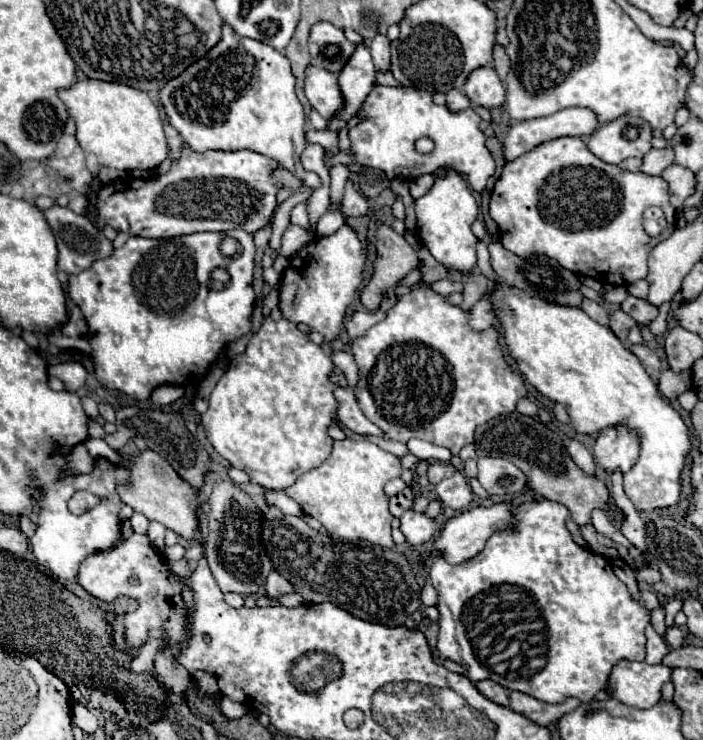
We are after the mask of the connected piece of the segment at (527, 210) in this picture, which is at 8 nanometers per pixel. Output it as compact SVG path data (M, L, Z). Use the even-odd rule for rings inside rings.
M560 137L538 145L502 167L502 175L490 195L490 217L500 229L500 243L518 257L546 255L576 275L610 285L630 285L646 277L648 253L666 239L666 235L672 235L676 209L668 203L666 183L660 177L622 171L598 159L580 137ZM650 205L658 205L668 219L668 227L660 237L650 237L642 229L642 213Z

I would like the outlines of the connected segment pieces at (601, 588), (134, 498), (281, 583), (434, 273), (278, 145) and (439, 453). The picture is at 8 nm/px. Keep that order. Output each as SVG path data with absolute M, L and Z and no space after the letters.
M536 501L536 503L524 503L516 509L516 531L498 531L494 533L486 547L474 555L472 559L458 563L458 565L450 565L446 563L446 559L436 557L430 565L430 583L436 587L438 591L438 611L440 611L440 633L438 633L438 655L442 661L450 659L458 665L466 667L466 677L472 683L478 683L482 679L490 679L498 685L502 685L508 691L522 691L538 701L544 703L562 703L566 697L578 697L584 703L590 703L594 699L594 695L606 687L608 683L608 675L612 671L612 667L622 661L622 659L630 659L630 661L644 661L644 653L646 653L646 635L644 635L644 627L648 617L642 613L642 609L638 607L638 603L630 597L628 587L614 575L610 561L604 555L596 555L590 549L582 549L580 545L576 545L570 537L570 533L566 531L566 519L570 517L570 511L554 501Z
M146 449L142 455L134 457L134 465L128 467L132 473L132 481L128 487L120 487L120 499L130 505L134 511L140 511L144 517L162 523L164 527L172 529L178 533L182 539L192 541L198 527L200 527L200 513L202 513L202 503L200 503L200 493L190 487L176 471L166 463L164 457L158 453Z
M270 573L264 587L266 587L266 595L270 599L278 599L284 593L292 593L292 585L286 579L282 579L278 573Z
M418 247L418 257L420 257L420 281L424 283L434 283L438 279L444 279L448 275L448 269L442 267L428 251L426 247Z
M222 23L220 43L214 45L202 59L192 63L186 71L182 71L182 75L170 79L158 91L156 103L164 107L166 121L180 133L184 143L194 151L250 149L276 159L280 165L284 165L288 171L292 171L303 181L304 187L318 189L322 185L316 173L307 172L300 165L300 153L306 147L304 109L294 93L294 75L290 71L290 61L262 41L240 37L226 23Z
M412 438L412 440L420 440L420 450L415 451L415 456L418 461L429 460L429 461L441 461L449 462L451 460L451 453L448 449L443 447L438 447L431 443L428 443L422 439Z

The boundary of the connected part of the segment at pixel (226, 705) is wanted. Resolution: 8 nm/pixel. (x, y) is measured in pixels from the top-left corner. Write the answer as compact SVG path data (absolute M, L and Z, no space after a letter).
M222 697L220 701L220 707L222 707L222 713L228 717L228 719L238 719L246 713L246 707L242 703L234 703L230 697Z

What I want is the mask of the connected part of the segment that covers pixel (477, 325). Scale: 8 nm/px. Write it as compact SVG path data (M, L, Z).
M482 297L472 309L466 311L468 319L470 319L470 327L474 327L474 331L486 331L488 327L494 325L494 315L492 315L492 305L488 301L488 297Z

